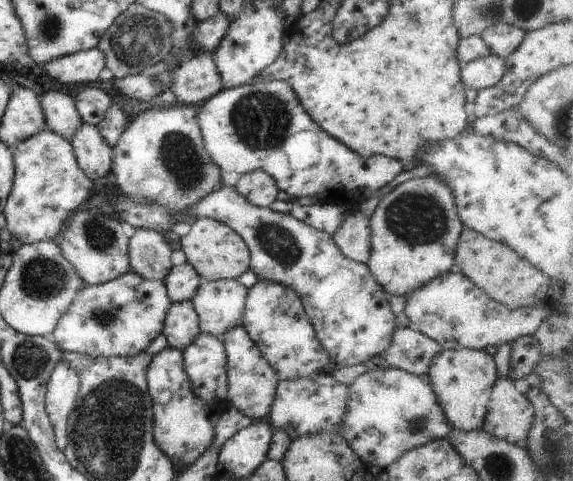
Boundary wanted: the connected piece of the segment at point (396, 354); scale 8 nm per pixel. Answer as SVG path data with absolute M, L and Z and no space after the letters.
M396 327L391 334L391 344L377 356L362 363L368 370L398 370L423 376L429 368L429 362L440 352L439 346L409 327Z

